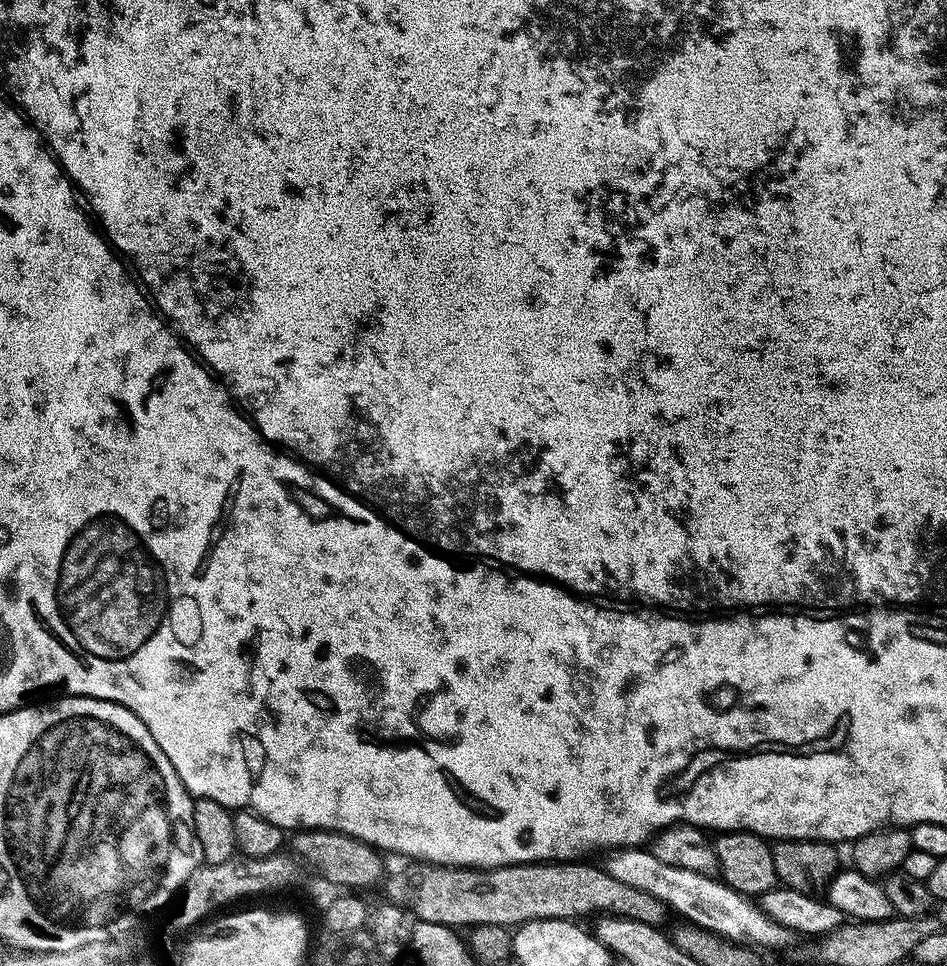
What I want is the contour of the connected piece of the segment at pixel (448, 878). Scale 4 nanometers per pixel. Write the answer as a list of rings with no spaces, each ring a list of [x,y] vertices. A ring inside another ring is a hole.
[[[549,862],[547,864],[525,864],[518,867],[508,868],[496,868],[496,869],[472,869],[472,868],[446,868],[438,867],[434,864],[421,864],[415,863],[413,865],[414,870],[408,870],[406,872],[398,872],[394,875],[392,873],[385,879],[382,885],[382,893],[384,892],[389,905],[398,908],[402,912],[412,912],[419,919],[421,923],[436,924],[446,926],[447,928],[462,930],[462,927],[466,928],[480,927],[482,925],[502,925],[507,928],[518,928],[526,923],[532,923],[536,920],[578,920],[580,916],[588,916],[594,913],[594,916],[598,915],[611,915],[626,917],[627,920],[634,920],[636,922],[642,922],[643,925],[654,925],[656,927],[663,927],[664,922],[668,916],[672,914],[671,909],[664,900],[660,900],[656,895],[648,894],[642,890],[636,890],[632,886],[626,885],[624,882],[618,881],[607,872],[607,869],[603,867],[596,868],[594,866],[586,866],[584,862]]]

